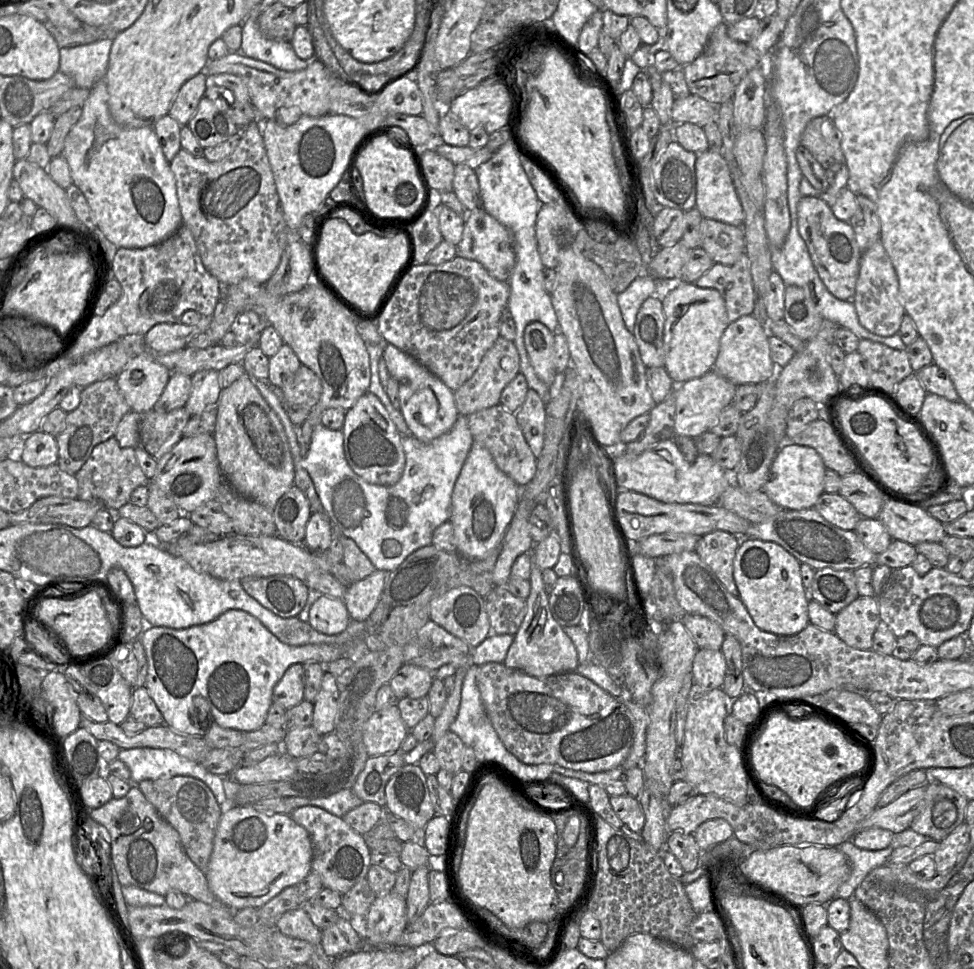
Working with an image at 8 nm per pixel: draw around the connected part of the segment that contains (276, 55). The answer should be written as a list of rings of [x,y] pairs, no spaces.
[[[247,17],[242,23],[240,52],[284,71],[303,70],[310,62],[300,59],[290,42],[265,38],[259,29],[258,17]]]

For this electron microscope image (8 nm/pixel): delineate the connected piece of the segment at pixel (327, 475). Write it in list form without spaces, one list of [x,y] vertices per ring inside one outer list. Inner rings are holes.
[[[276,413],[284,427],[295,469],[307,471],[316,493],[333,528],[354,540],[376,570],[391,572],[414,551],[432,544],[432,534],[442,523],[449,521],[451,496],[456,480],[474,443],[467,416],[459,415],[453,427],[445,434],[428,442],[413,435],[403,436],[406,457],[399,481],[391,486],[366,482],[349,466],[344,453],[344,433],[321,423],[315,426],[308,451],[301,456],[291,424],[285,414]],[[387,539],[400,543],[401,553],[395,558],[383,554],[382,544]]]

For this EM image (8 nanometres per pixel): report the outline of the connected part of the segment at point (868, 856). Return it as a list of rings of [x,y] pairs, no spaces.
[[[852,840],[836,846],[842,851],[850,862],[850,876],[838,888],[835,897],[849,899],[855,889],[864,880],[868,873],[888,862],[894,847],[889,846],[882,850],[865,850],[854,845]]]

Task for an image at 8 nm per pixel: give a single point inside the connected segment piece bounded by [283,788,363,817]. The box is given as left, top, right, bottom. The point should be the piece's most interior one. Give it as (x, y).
(341, 802)

